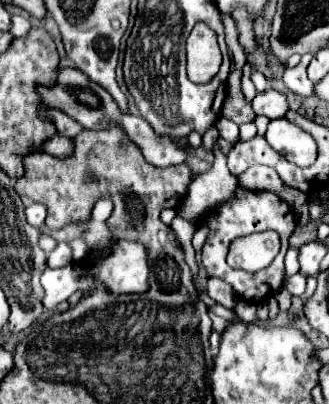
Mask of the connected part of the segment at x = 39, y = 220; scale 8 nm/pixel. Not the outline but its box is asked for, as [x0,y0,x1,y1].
[26,202,46,228]

